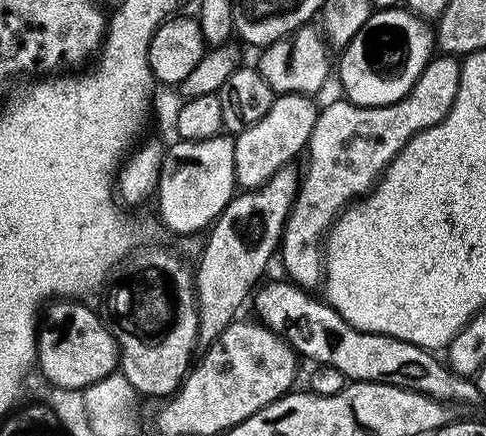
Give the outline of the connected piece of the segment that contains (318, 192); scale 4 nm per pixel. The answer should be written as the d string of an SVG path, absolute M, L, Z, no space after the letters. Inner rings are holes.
M437 55L429 60L423 73L419 77L419 81L416 82L415 86L401 98L397 103L392 103L387 106L357 106L354 103L350 103L347 99L339 97L337 101L331 102L326 108L323 107L318 112L318 117L315 121L315 129L312 130L312 135L309 138L309 145L305 158L307 157L307 165L303 167L302 175L299 179L297 188L297 199L293 202L293 207L289 211L289 219L285 223L285 232L281 235L281 242L279 244L279 263L285 266L285 271L290 280L294 284L304 289L312 289L311 287L320 288L323 283L323 236L328 232L329 228L337 222L338 216L345 210L346 207L350 206L354 201L366 196L376 186L377 180L384 174L385 168L389 166L391 160L398 155L399 152L420 132L426 131L427 128L431 128L436 124L442 122L445 119L447 113L450 112L451 105L454 104L455 97L458 96L459 85L461 84L461 73L463 70L462 62L456 57L451 55Z

